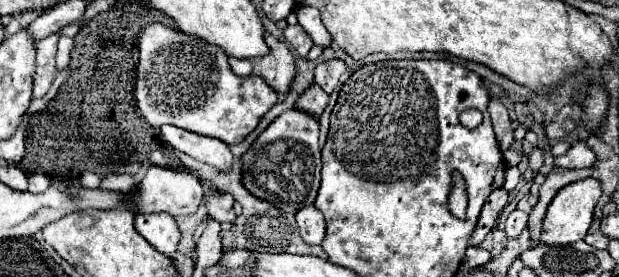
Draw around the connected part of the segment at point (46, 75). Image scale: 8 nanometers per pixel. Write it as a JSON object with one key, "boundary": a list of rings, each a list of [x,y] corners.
{"boundary":[[[50,35],[36,43],[36,73],[34,73],[34,99],[42,99],[56,77],[56,43],[58,35]]]}

